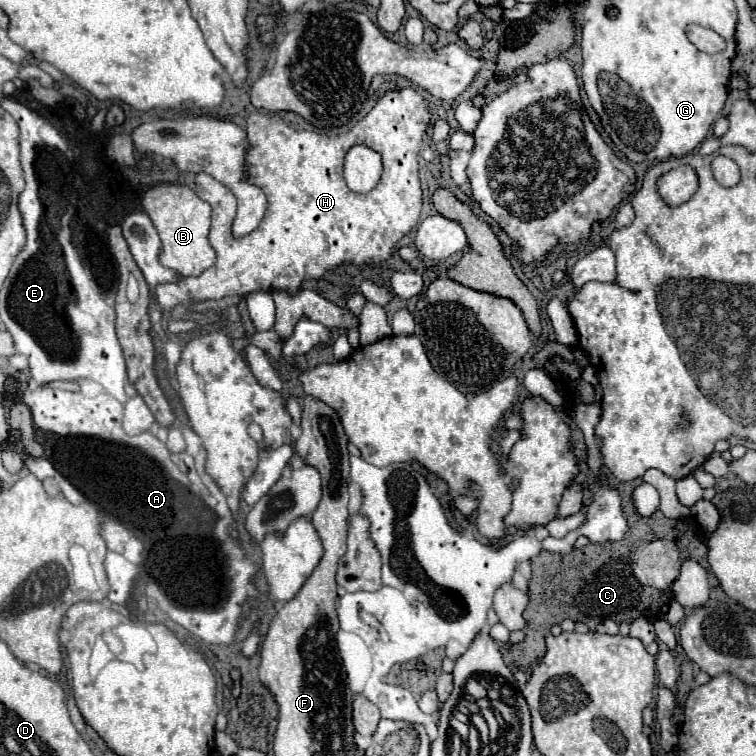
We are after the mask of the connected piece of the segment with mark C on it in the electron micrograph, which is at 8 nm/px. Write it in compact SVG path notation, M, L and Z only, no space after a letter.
M656 513L654 517L630 517L632 531L626 535L626 539L618 543L602 543L602 545L586 545L582 549L572 549L566 555L542 551L532 559L532 579L530 579L530 603L524 611L526 615L526 639L524 643L510 645L508 649L502 649L504 661L512 669L524 669L538 659L544 657L546 645L544 639L550 633L552 625L562 623L564 619L582 621L592 631L596 625L604 619L612 619L614 623L632 623L638 617L644 617L648 621L660 619L662 605L670 603L670 591L660 591L654 587L646 587L638 583L638 579L632 573L632 553L638 549L642 541L660 537L674 539L672 535L674 521L666 519L662 513Z

